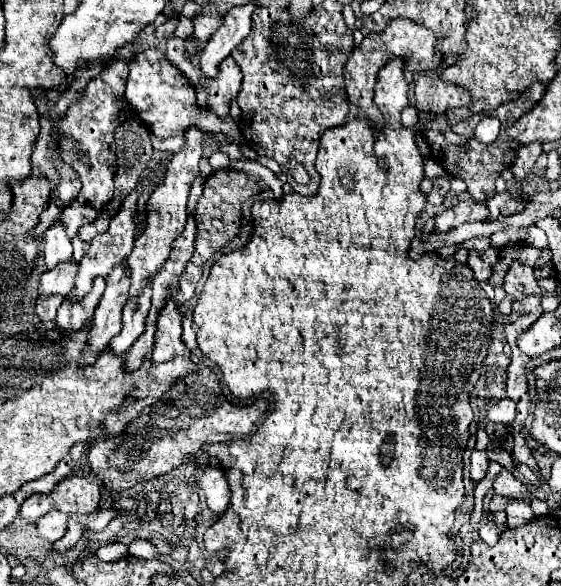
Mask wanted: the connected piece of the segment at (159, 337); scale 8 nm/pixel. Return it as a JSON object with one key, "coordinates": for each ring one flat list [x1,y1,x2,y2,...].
{"coordinates":[[178,289,172,291,170,303,166,303,166,307,162,309,162,315,158,315,152,363,162,363,162,359,172,359,176,355,194,355,180,339,182,317,180,317,178,307,174,303,174,295,178,295]]}

